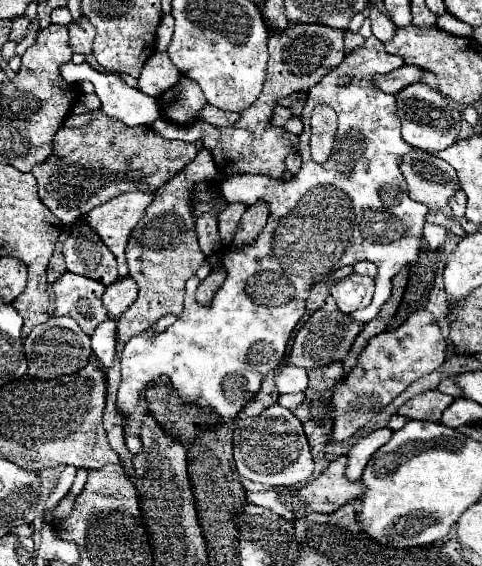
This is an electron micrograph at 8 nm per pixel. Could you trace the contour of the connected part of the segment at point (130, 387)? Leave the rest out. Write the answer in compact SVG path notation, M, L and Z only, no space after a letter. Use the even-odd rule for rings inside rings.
M368 37L364 45L356 47L344 57L344 61L334 67L316 87L308 91L308 101L302 111L304 131L298 135L298 153L302 160L300 171L290 181L270 181L270 175L228 175L222 177L222 195L224 199L236 199L244 205L252 205L258 199L270 203L268 225L262 235L244 247L226 247L220 249L222 265L226 265L228 277L224 285L216 291L210 305L198 305L195 299L200 279L194 275L185 284L184 311L166 331L152 335L144 331L134 335L124 351L120 353L122 365L122 383L118 391L118 411L128 417L138 403L138 395L144 393L160 375L166 375L172 387L178 391L180 399L186 403L196 403L198 407L212 407L224 421L234 419L238 411L256 395L266 373L278 369L284 359L284 351L294 331L296 323L304 313L304 301L308 289L314 283L322 281L324 275L334 273L342 265L356 261L372 261L378 269L375 277L375 291L368 307L350 314L351 318L363 324L377 317L381 307L390 297L392 277L406 265L418 259L422 243L422 227L426 223L428 207L416 203L408 197L406 181L400 173L400 159L412 147L400 135L400 119L396 115L396 97L378 89L374 83L376 75L386 75L404 65L404 59L390 55L384 49L384 43L376 37ZM340 75L350 75L352 81L346 87L336 85ZM328 103L338 115L338 135L336 147L326 163L314 163L310 157L310 115L314 105Z

